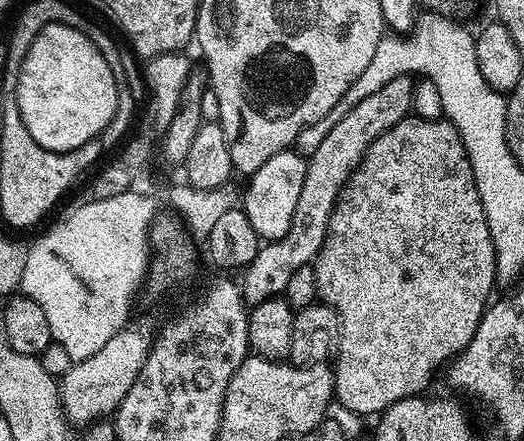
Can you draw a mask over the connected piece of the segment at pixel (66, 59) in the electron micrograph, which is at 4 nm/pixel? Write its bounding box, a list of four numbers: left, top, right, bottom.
[16,22,119,152]

